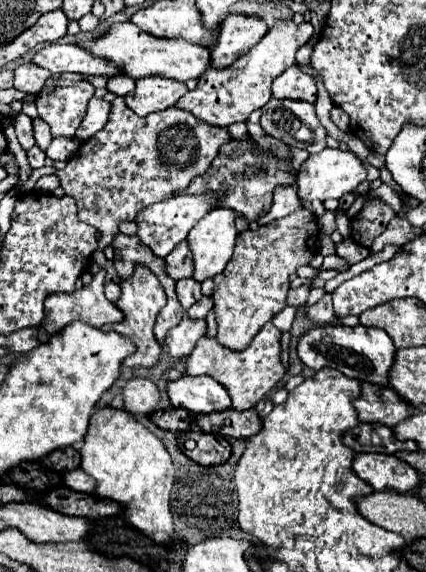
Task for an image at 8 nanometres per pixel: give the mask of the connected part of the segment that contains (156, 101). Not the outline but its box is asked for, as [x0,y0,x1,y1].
[125,78,187,116]

